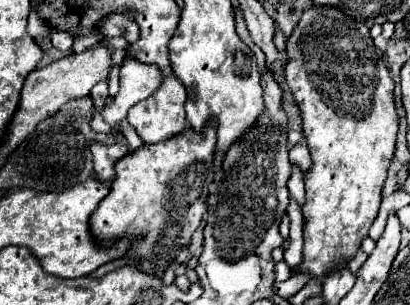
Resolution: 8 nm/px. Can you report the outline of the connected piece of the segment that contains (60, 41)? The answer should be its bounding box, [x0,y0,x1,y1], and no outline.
[50,29,74,52]

